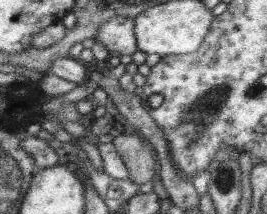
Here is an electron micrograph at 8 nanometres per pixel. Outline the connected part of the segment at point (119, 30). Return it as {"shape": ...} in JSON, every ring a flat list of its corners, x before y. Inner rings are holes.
{"shape":[[116,16,104,22,97,31,97,39,111,55,132,55,137,52,134,20,127,16]]}

